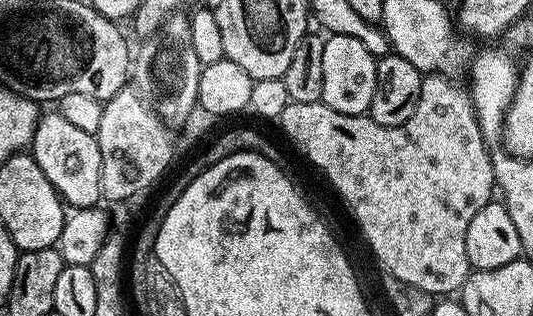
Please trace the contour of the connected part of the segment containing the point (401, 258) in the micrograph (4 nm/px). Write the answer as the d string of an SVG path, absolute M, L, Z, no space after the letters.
M446 75L423 76L420 87L420 103L416 103L416 111L412 111L412 115L408 115L408 119L396 127L384 127L380 123L376 123L369 115L353 117L352 115L344 115L340 111L332 111L332 107L322 104L321 101L316 103L291 101L289 105L284 107L280 118L280 126L282 125L283 131L286 132L287 139L334 184L335 191L342 196L343 203L350 208L350 213L354 216L354 221L358 224L363 239L370 244L375 259L386 268L385 272L396 278L397 281L402 281L405 285L411 285L431 295L457 294L465 285L466 280L470 278L472 270L468 259L468 243L466 242L468 227L472 224L476 211L480 211L480 207L487 205L496 193L492 154L486 149L484 139L481 138L478 115L475 112L471 94L466 89L462 90L460 86L453 85L450 80L451 78Z

